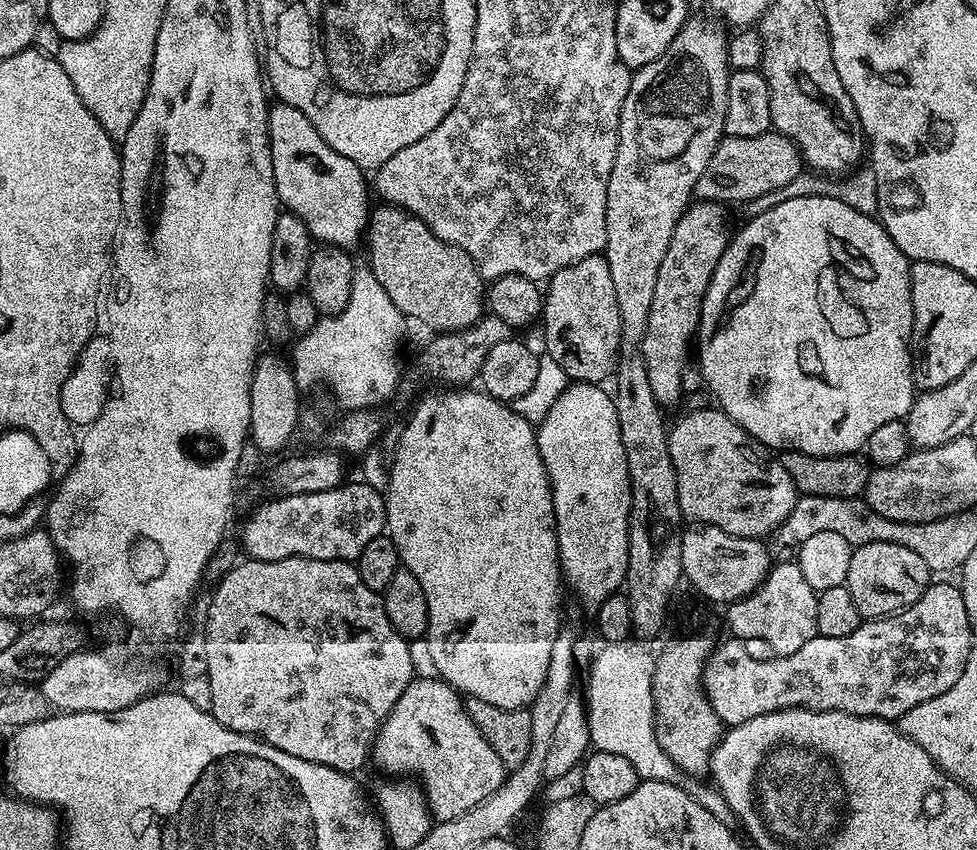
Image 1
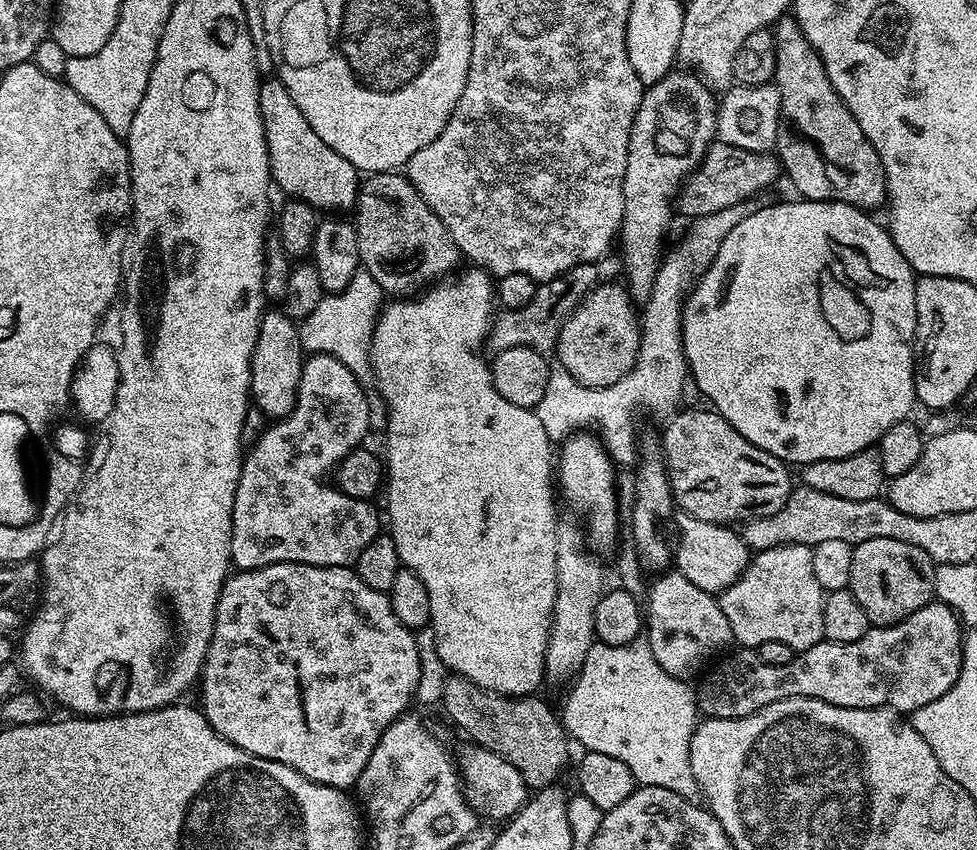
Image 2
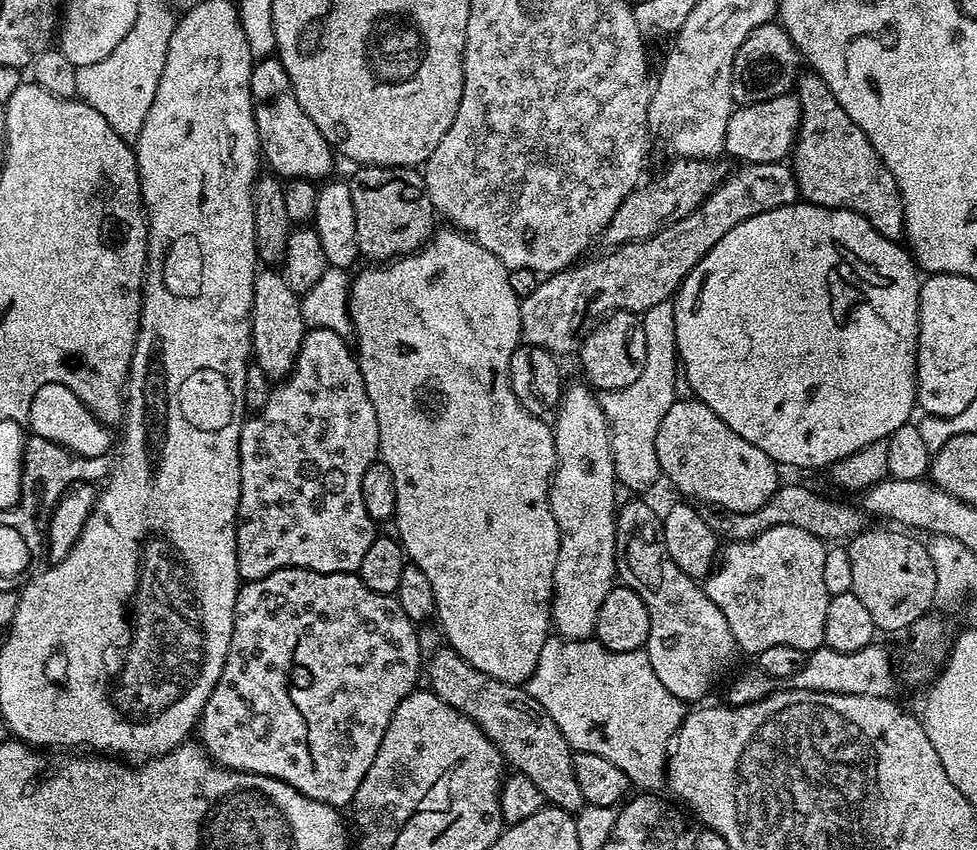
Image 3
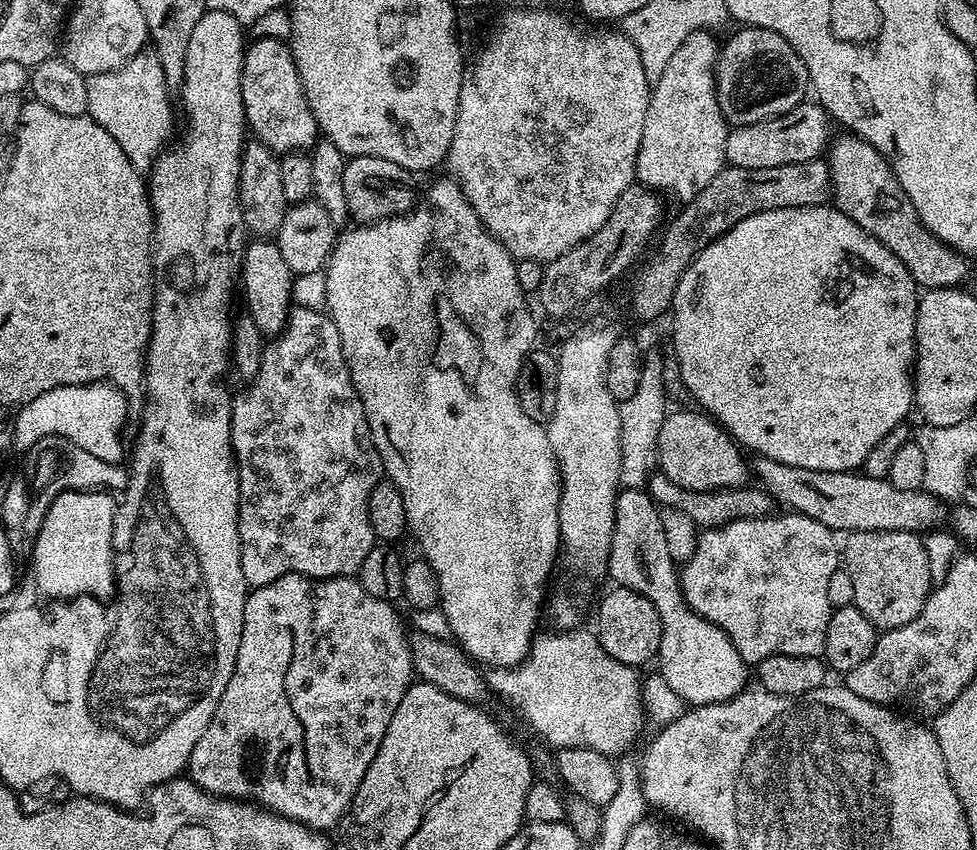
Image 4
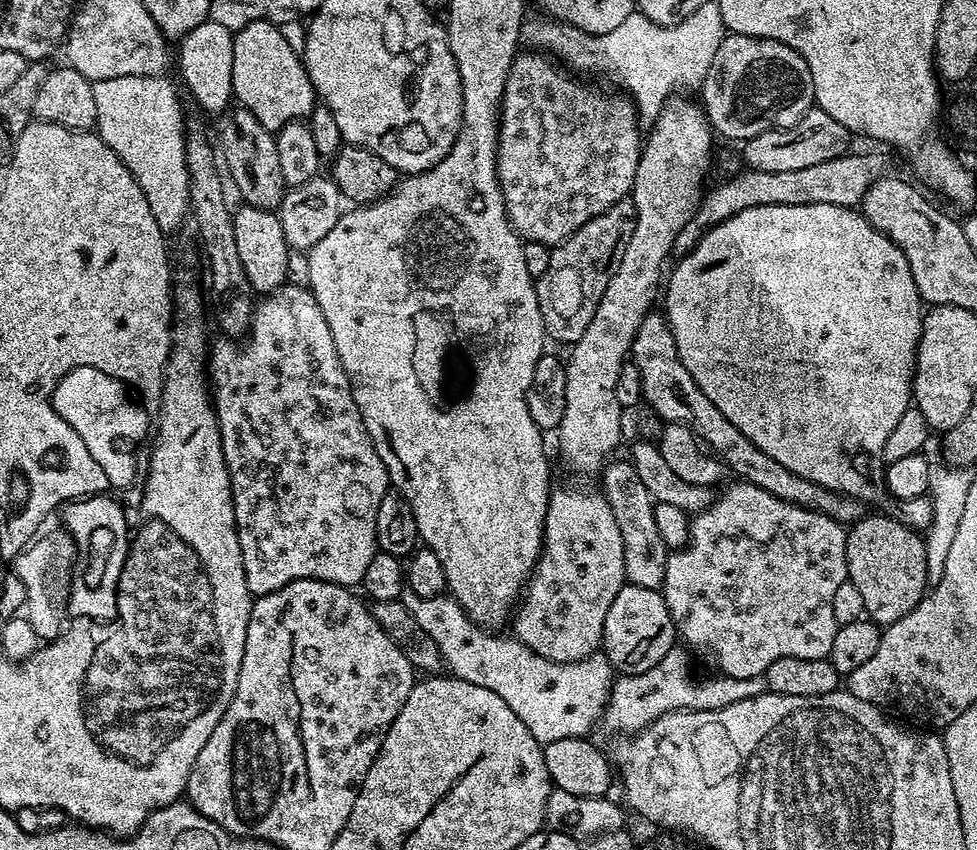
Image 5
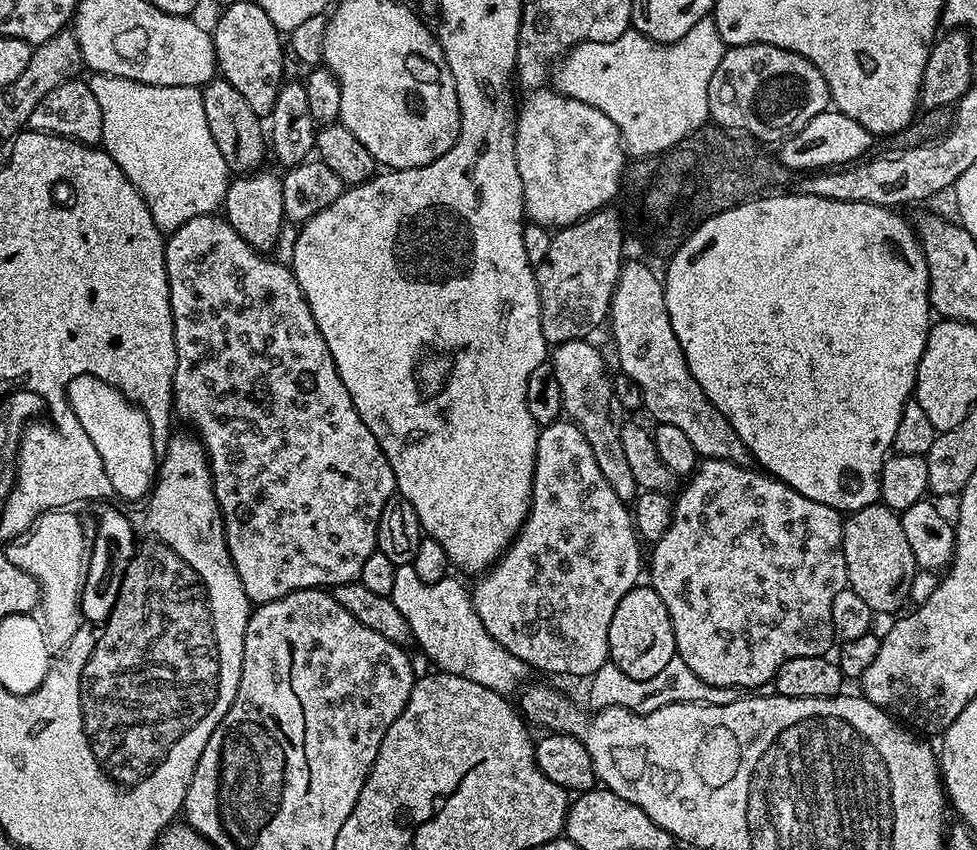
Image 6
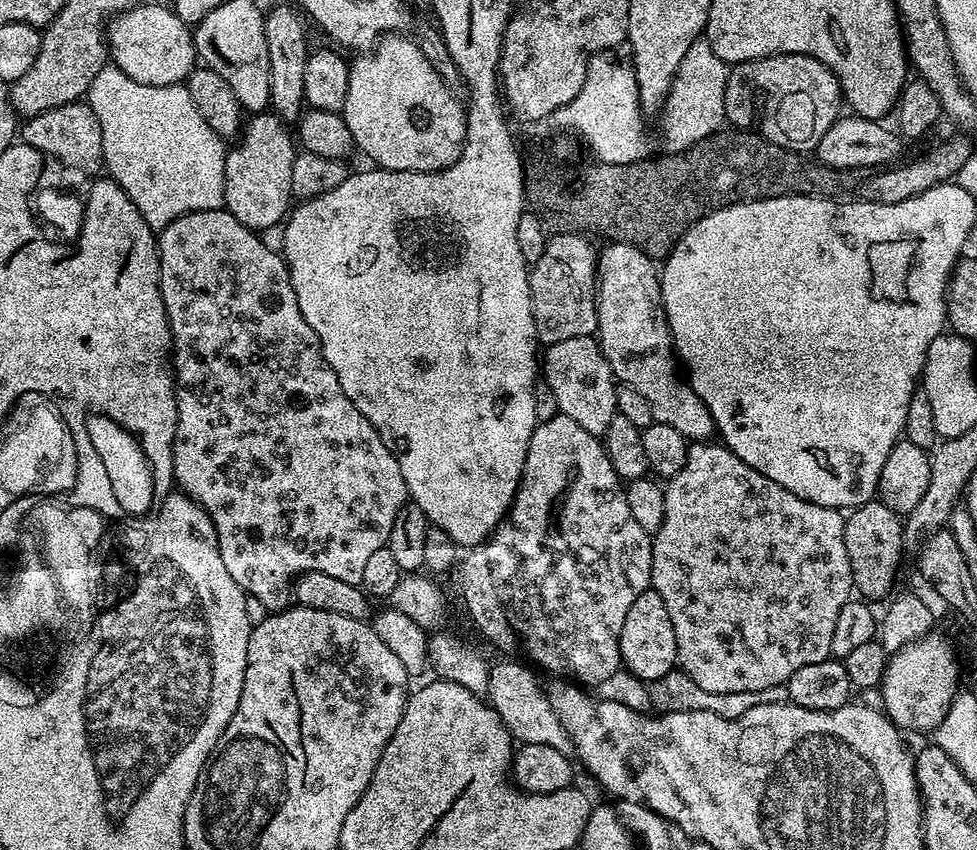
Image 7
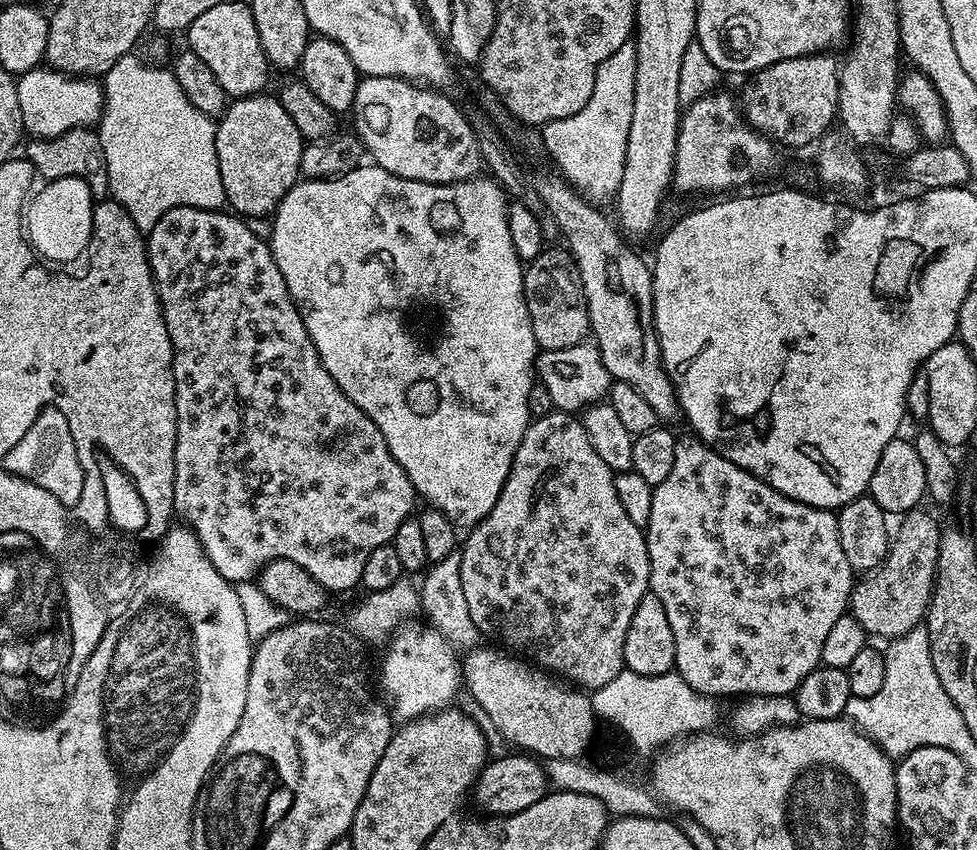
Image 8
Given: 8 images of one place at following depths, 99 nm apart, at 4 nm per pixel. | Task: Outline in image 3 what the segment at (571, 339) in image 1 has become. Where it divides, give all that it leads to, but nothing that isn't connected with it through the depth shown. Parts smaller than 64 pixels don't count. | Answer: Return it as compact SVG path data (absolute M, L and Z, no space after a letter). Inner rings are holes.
M613 312L612 315L605 316L580 345L579 356L580 368L584 371L585 376L583 379L601 393L617 392L638 382L638 378L642 378L642 366L646 366L646 330L643 319L634 312Z

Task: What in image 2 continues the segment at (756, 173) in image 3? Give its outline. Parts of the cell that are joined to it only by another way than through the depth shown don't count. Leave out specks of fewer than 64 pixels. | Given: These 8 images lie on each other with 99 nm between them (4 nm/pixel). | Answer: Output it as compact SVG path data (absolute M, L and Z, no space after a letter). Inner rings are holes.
M605 254L590 264L579 264L565 272L563 276L556 276L553 280L543 281L537 287L534 298L526 302L524 308L509 308L501 311L493 319L492 331L486 340L487 346L492 347L493 353L510 350L514 346L526 346L539 352L548 354L556 347L556 339L564 319L572 314L577 304L601 282L612 282L621 275L622 261L619 255Z

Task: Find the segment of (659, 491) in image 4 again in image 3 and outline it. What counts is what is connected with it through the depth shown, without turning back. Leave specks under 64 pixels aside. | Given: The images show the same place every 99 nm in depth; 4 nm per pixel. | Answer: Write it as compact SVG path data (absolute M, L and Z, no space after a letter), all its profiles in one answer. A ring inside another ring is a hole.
M788 484L777 488L776 493L758 510L749 512L725 512L723 510L708 510L703 513L706 526L721 541L735 542L752 540L758 534L766 534L774 526L798 526L814 534L825 542L851 542L860 532L865 531L865 513L859 507L851 508L848 504L839 504L836 500L827 500L800 484Z

